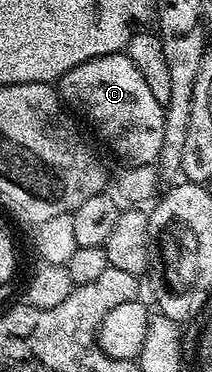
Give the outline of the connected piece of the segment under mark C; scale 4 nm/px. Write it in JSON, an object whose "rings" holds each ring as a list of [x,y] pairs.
{"rings":[[[109,53],[86,60],[60,77],[56,88],[63,102],[80,111],[125,164],[148,165],[157,160],[163,139],[164,107],[125,53]]]}

